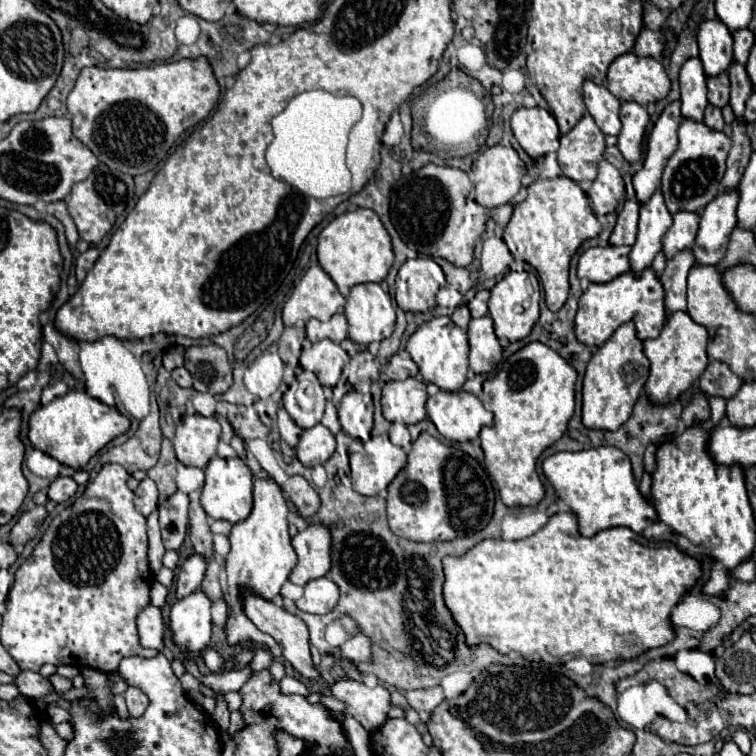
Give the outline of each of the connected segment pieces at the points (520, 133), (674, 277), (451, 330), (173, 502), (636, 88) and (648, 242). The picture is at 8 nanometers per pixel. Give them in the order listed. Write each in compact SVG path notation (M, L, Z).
M542 107L518 109L512 115L512 133L530 157L542 157L558 149L558 125L550 111Z
M682 249L676 253L662 273L662 285L666 289L666 313L684 311L686 309L686 277L688 271L696 265L692 249Z
M434 317L408 339L406 351L414 359L414 363L420 367L420 373L426 381L438 385L442 391L460 391L466 373L468 373L468 335L464 329L452 323L450 317Z
M176 491L160 507L160 529L166 549L178 549L188 533L188 505L190 499L186 493Z
M624 53L616 57L608 69L608 91L620 101L636 101L648 105L660 101L670 91L664 67L652 57Z
M658 189L646 203L640 205L640 225L638 239L630 251L630 269L640 273L644 267L652 265L654 255L662 249L662 237L672 225L672 215L666 209L662 191Z

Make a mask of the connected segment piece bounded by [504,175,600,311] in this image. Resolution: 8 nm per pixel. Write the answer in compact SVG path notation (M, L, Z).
M562 175L556 179L534 181L532 185L528 185L528 197L524 199L524 203L520 203L514 209L512 219L504 231L512 235L512 241L516 241L518 255L524 259L524 261L515 260L513 257L506 273L526 271L537 277L540 275L540 281L544 285L546 305L548 309L556 311L566 303L568 297L568 289L570 289L568 265L572 255L586 239L598 237L600 223L588 205L586 193L572 179Z

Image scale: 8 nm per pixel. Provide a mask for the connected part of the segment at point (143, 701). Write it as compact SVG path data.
M128 687L128 691L124 693L126 697L126 705L128 705L128 713L132 717L140 717L144 713L144 709L148 707L148 697L142 689L138 687Z

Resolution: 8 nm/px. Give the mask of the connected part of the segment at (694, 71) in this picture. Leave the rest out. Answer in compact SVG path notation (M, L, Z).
M690 57L684 61L680 69L680 91L682 91L680 95L682 117L702 121L704 109L708 105L708 87L706 87L706 73L698 57Z

